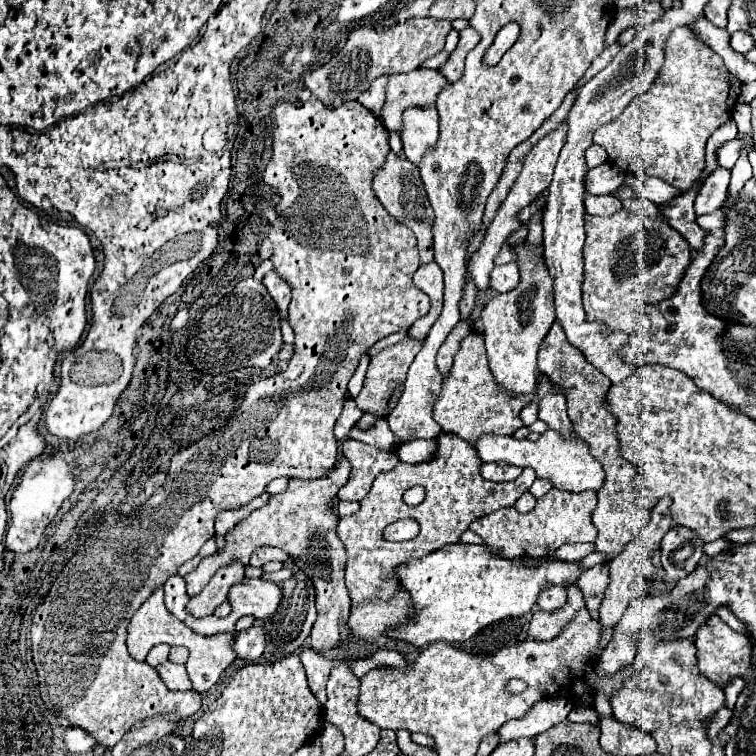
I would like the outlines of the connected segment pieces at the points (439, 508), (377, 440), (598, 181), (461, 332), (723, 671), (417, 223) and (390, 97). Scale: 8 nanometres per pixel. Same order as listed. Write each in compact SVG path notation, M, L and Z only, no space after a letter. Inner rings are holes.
M441 433L435 437L437 449L433 457L425 463L405 463L399 461L395 469L379 473L373 481L371 491L359 503L361 509L349 517L341 517L337 525L337 535L347 549L347 569L345 583L351 593L351 615L349 631L361 641L373 641L377 637L387 637L387 631L405 625L409 617L415 615L409 591L401 587L397 579L397 569L409 559L421 559L447 543L457 543L467 527L497 509L513 505L525 491L529 491L535 481L533 469L523 469L521 477L509 483L493 483L481 477L483 461L477 449L453 433ZM415 485L425 485L425 501L411 507L403 501L407 489ZM399 519L415 519L421 527L419 535L411 541L385 541L383 529Z
M381 419L379 423L381 423L381 425L373 427L373 429L369 429L369 431L357 431L357 429L353 427L351 433L349 433L349 437L351 437L351 439L359 439L359 441L363 441L363 443L367 443L367 445L373 445L373 447L377 447L377 449L381 449L381 451L395 451L395 449L401 445L401 439L389 429L387 419Z
M603 163L585 173L585 193L589 195L609 195L623 185L625 173L613 163Z
M461 321L457 327L453 327L453 331L447 335L445 343L439 347L439 353L437 353L437 371L441 375L441 379L445 381L451 373L451 367L453 367L453 359L461 347L461 341L471 333L471 327L467 321Z
M717 615L709 617L705 627L701 627L695 633L695 647L697 647L697 659L699 659L701 673L709 681L719 685L721 689L725 689L731 683L731 679L745 675L753 667L753 643L751 643L751 639L747 635L741 635L741 633L733 631Z
M391 151L383 169L375 173L373 189L379 201L383 203L383 207L389 211L389 215L395 217L399 223L407 225L415 233L421 263L431 263L433 261L433 209L429 205L429 197L425 195L425 187L423 187L417 165L413 165L405 157L399 157Z
M415 69L411 73L391 75L387 85L387 101L381 119L389 131L401 133L403 113L409 107L431 107L439 93L451 83L439 69Z

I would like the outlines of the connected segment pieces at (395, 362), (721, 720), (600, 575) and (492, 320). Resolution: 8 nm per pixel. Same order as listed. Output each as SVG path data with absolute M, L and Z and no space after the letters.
M405 337L403 341L383 349L381 353L377 353L371 359L369 371L365 377L365 385L363 385L361 393L355 397L355 403L363 413L377 413L377 415L387 417L393 411L393 405L397 405L397 401L401 397L401 389L405 383L407 369L413 363L413 357L417 355L417 349L421 349L421 345L423 345L423 341L413 341L413 339Z
M721 709L721 713L717 715L717 717L713 717L711 719L711 723L709 723L709 731L713 733L713 739L715 741L719 741L719 731L731 721L731 715L733 715L733 709Z
M599 563L581 575L581 591L585 595L587 609L599 609L605 587L609 585L609 563Z
M519 245L521 265L521 281L519 285L503 295L493 295L483 311L481 319L485 325L485 347L489 369L495 377L495 383L501 385L507 393L527 395L535 393L537 387L537 349L555 321L555 305L553 305L553 279L549 271L545 271L545 261L537 259L539 251L531 251L525 245Z

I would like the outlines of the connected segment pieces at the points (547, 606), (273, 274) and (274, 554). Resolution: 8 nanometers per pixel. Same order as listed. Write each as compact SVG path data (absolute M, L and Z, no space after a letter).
M561 587L547 589L545 593L541 593L541 597L539 597L539 601L537 601L537 605L539 605L543 611L561 609L565 603L567 603L567 593L565 593L565 589L561 589Z
M269 271L263 277L263 285L267 287L269 295L275 299L277 309L281 309L281 317L287 317L287 307L291 301L291 285L277 273L277 271Z
M259 547L251 555L251 565L253 567L263 567L267 561L289 561L289 555L277 547Z

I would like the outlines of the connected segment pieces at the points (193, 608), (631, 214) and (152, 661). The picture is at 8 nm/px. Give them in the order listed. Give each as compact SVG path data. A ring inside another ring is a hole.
M231 561L229 565L223 565L217 569L217 573L211 577L209 585L197 595L191 597L187 609L193 617L205 617L211 615L217 605L221 605L227 599L229 589L239 583L245 575L245 565L241 561Z
M619 209L609 217L585 213L585 233L583 305L589 321L601 321L611 331L639 333L647 307L657 307L675 295L691 263L687 239L667 223L627 209Z
M158 644L148 653L146 661L153 667L160 665L168 660L170 646L167 644Z

